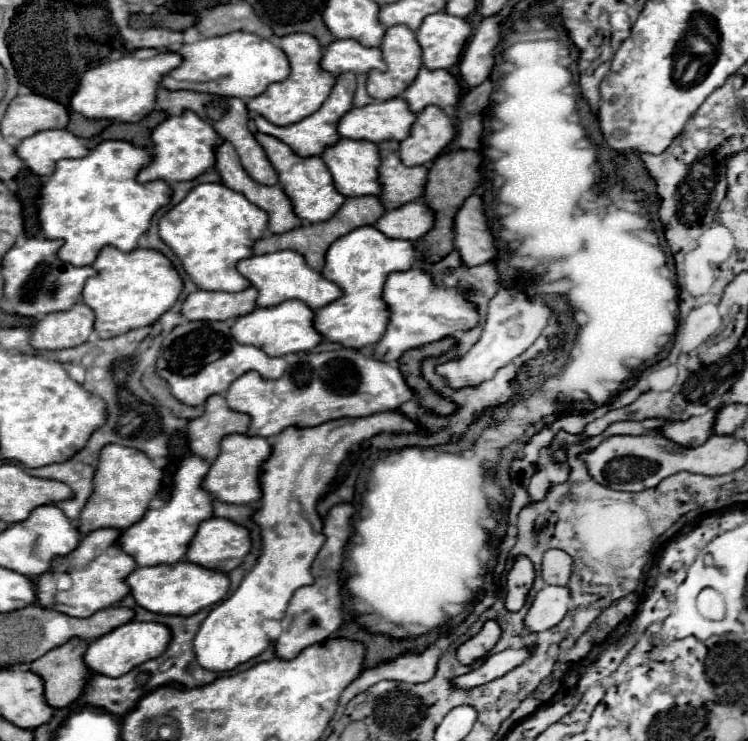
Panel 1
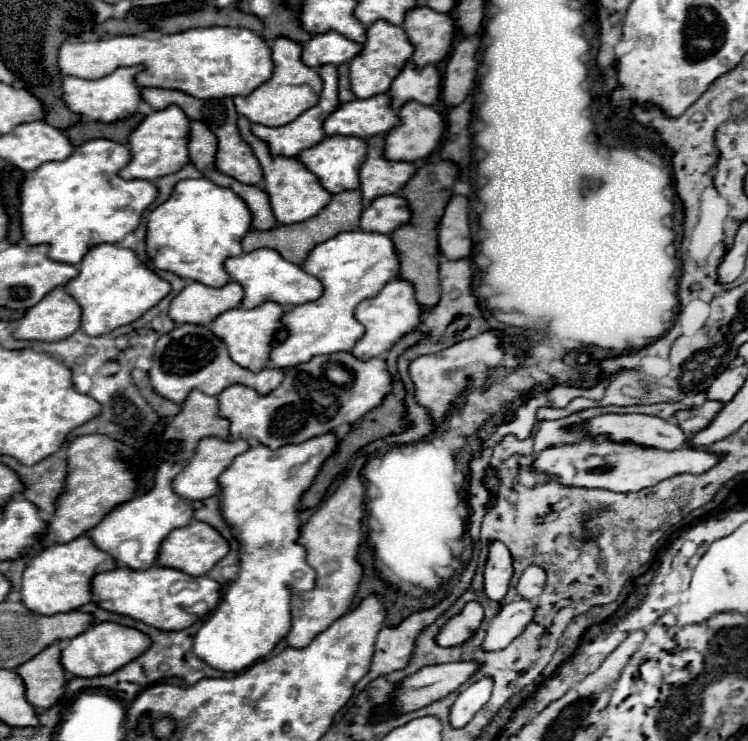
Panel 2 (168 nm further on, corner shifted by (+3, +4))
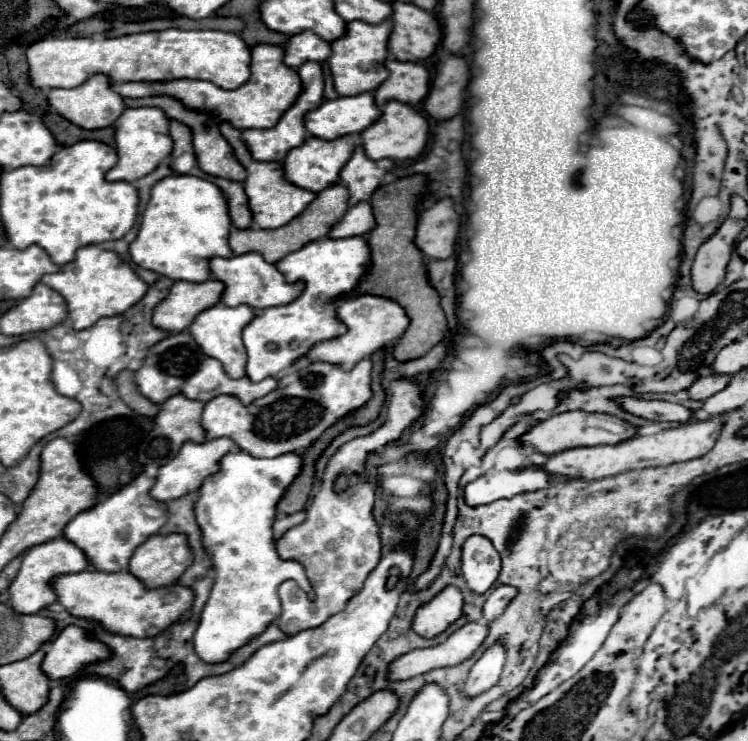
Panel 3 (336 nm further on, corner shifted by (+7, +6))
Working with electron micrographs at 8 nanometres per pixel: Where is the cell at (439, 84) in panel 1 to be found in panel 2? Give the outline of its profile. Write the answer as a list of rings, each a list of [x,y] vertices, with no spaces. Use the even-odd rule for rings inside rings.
[[[408,62],[404,70],[392,82],[388,92],[392,96],[392,108],[398,112],[408,100],[416,100],[420,104],[434,104],[440,96],[440,72],[436,66],[418,68]]]

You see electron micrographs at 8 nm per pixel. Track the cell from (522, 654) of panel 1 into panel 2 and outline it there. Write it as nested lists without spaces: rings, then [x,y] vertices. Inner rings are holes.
[[[474,660],[426,666],[400,684],[400,692],[396,692],[394,698],[394,712],[418,710],[446,698],[458,690],[460,684],[468,682],[478,670],[480,664]]]

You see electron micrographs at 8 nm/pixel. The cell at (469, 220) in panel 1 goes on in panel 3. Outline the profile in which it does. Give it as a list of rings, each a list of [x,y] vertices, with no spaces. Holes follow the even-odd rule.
[[[442,198],[418,214],[414,244],[424,258],[450,258],[454,252],[458,224],[460,222],[452,198]]]

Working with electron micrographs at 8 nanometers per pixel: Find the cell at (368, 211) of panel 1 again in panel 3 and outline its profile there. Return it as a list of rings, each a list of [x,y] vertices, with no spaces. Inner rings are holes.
[[[336,182],[336,184],[320,190],[316,194],[316,198],[308,204],[308,208],[300,216],[296,216],[292,222],[284,224],[282,228],[276,228],[276,230],[260,230],[256,226],[246,228],[246,230],[232,228],[228,244],[234,254],[258,252],[264,256],[266,262],[276,264],[280,258],[284,258],[286,254],[290,254],[294,250],[300,250],[304,244],[314,242],[318,238],[324,238],[328,234],[328,230],[332,228],[332,224],[336,224],[344,216],[346,210],[348,210],[348,188],[342,182]]]

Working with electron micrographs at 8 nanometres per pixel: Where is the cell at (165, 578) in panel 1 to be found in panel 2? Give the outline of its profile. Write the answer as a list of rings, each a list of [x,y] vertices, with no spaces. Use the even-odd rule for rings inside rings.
[[[156,566],[156,568],[148,568],[148,570],[132,570],[132,568],[116,568],[104,574],[94,576],[92,580],[92,594],[94,600],[110,612],[118,612],[124,616],[130,616],[134,620],[140,620],[148,626],[154,628],[164,628],[164,630],[180,630],[180,628],[188,628],[190,624],[194,624],[196,620],[200,620],[202,616],[198,614],[190,614],[186,610],[184,604],[180,604],[180,594],[172,594],[170,588],[176,582],[188,582],[192,584],[194,590],[194,598],[204,600],[208,604],[208,608],[216,608],[216,604],[220,602],[220,584],[216,580],[212,580],[210,576],[200,576],[200,578],[192,578],[176,568],[166,568],[166,566]]]

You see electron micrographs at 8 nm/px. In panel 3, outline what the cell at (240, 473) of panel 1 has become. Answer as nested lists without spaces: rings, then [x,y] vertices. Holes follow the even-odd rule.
[[[214,438],[214,440],[206,440],[204,444],[194,444],[194,442],[186,442],[180,452],[170,460],[166,462],[164,466],[158,468],[158,474],[156,474],[156,484],[152,486],[150,490],[150,496],[158,502],[170,502],[170,500],[176,500],[188,492],[194,492],[202,486],[204,478],[214,474],[220,466],[220,458],[226,456],[228,452],[232,452],[236,446],[230,438]]]

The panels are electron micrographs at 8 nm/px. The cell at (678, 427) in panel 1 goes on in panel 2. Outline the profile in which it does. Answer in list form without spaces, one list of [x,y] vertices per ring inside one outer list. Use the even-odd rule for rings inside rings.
[[[602,414],[588,422],[590,436],[610,434],[616,442],[634,442],[640,446],[676,450],[688,442],[688,434],[670,420],[646,414]]]

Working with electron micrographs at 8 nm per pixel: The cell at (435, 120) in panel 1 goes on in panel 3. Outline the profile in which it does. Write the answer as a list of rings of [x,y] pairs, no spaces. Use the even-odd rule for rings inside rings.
[[[388,102],[382,108],[382,116],[374,124],[370,124],[366,130],[362,130],[360,138],[362,138],[362,148],[370,160],[380,160],[380,158],[390,158],[396,162],[414,160],[420,156],[420,152],[426,146],[428,122],[412,106],[402,102]]]

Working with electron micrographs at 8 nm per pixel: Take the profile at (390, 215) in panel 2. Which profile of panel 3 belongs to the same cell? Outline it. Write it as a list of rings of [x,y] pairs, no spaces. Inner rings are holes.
[[[358,202],[354,206],[350,206],[346,210],[346,214],[342,216],[340,222],[336,222],[328,236],[330,238],[350,238],[350,236],[364,236],[368,234],[368,230],[372,230],[372,226],[376,226],[374,216],[372,216],[372,208],[368,202]]]

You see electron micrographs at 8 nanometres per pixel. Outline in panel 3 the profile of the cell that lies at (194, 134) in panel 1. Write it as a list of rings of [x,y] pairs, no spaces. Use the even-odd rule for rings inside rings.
[[[128,108],[118,118],[114,126],[114,142],[118,164],[108,170],[108,182],[132,182],[138,180],[158,168],[158,164],[168,158],[168,150],[172,150],[172,138],[168,138],[168,118],[164,118],[162,110],[156,108]]]

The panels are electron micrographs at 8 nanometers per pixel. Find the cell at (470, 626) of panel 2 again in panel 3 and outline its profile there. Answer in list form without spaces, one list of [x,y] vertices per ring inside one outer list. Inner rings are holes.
[[[446,586],[416,610],[412,630],[424,638],[434,638],[462,616],[462,606],[462,592],[456,586]]]

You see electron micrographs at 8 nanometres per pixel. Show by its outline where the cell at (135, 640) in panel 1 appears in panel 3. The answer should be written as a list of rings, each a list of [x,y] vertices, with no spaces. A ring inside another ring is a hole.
[[[70,624],[62,628],[62,632],[52,640],[40,668],[50,680],[62,680],[74,676],[86,664],[108,658],[108,646],[98,640],[88,640],[80,626]]]

